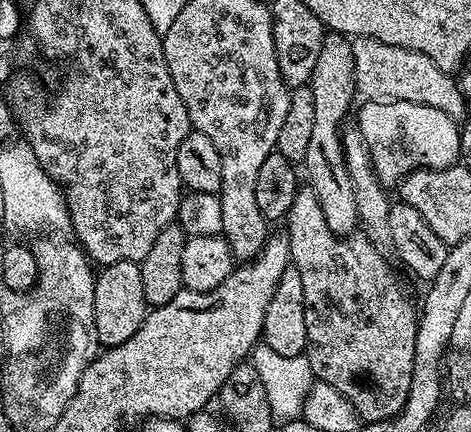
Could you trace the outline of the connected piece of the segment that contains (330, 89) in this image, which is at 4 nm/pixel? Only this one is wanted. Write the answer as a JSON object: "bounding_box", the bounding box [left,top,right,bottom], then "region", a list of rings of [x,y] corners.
{"bounding_box":[303,34,360,238],"region":[[[338,34],[324,35],[309,87],[313,90],[314,117],[309,154],[305,154],[303,159],[305,169],[307,168],[305,180],[317,194],[317,202],[321,202],[321,210],[325,214],[325,222],[329,222],[329,230],[333,230],[337,237],[346,238],[360,227],[357,198],[353,198],[353,182],[349,178],[349,170],[343,157],[343,119],[346,118],[351,103],[353,108],[357,100],[353,50],[348,37]]]}

